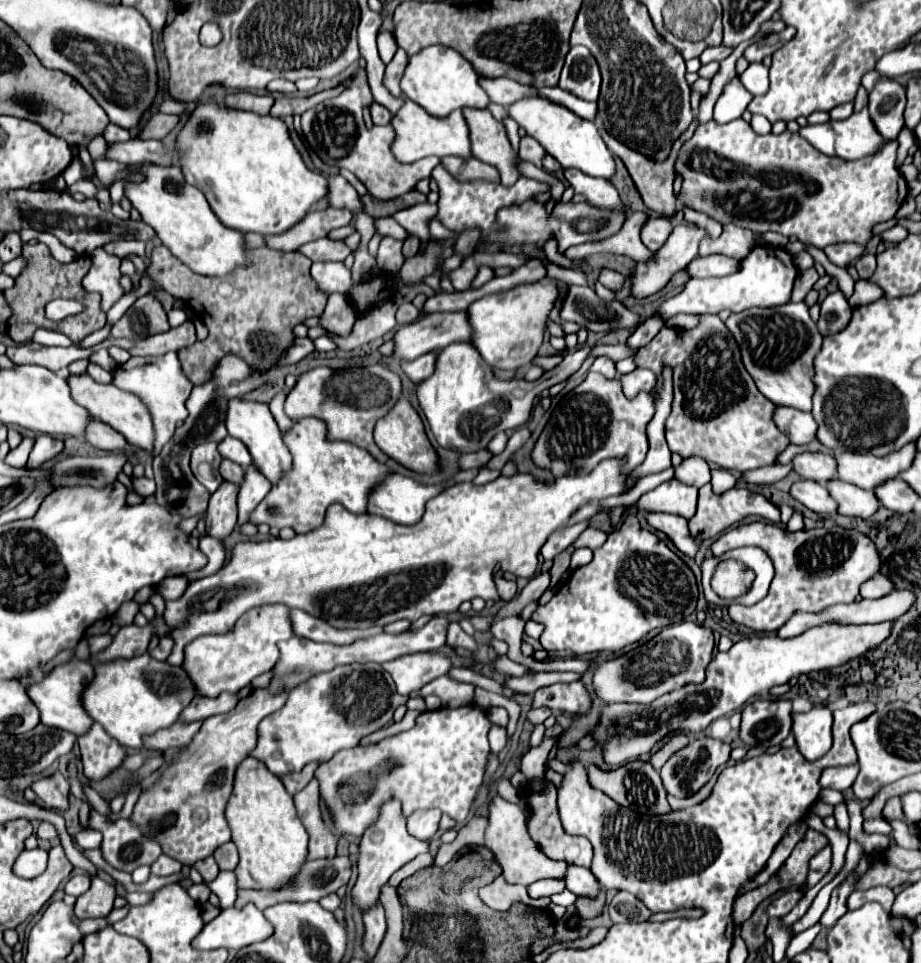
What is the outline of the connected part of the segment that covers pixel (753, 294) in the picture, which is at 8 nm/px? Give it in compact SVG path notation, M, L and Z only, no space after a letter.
M757 245L739 263L739 269L735 273L711 279L691 279L685 285L683 293L661 303L661 307L649 317L659 317L661 321L667 321L679 313L705 315L705 313L719 313L721 309L731 309L733 313L739 313L749 307L779 307L789 301L795 277L797 277L797 267L793 263L793 255L787 249Z

